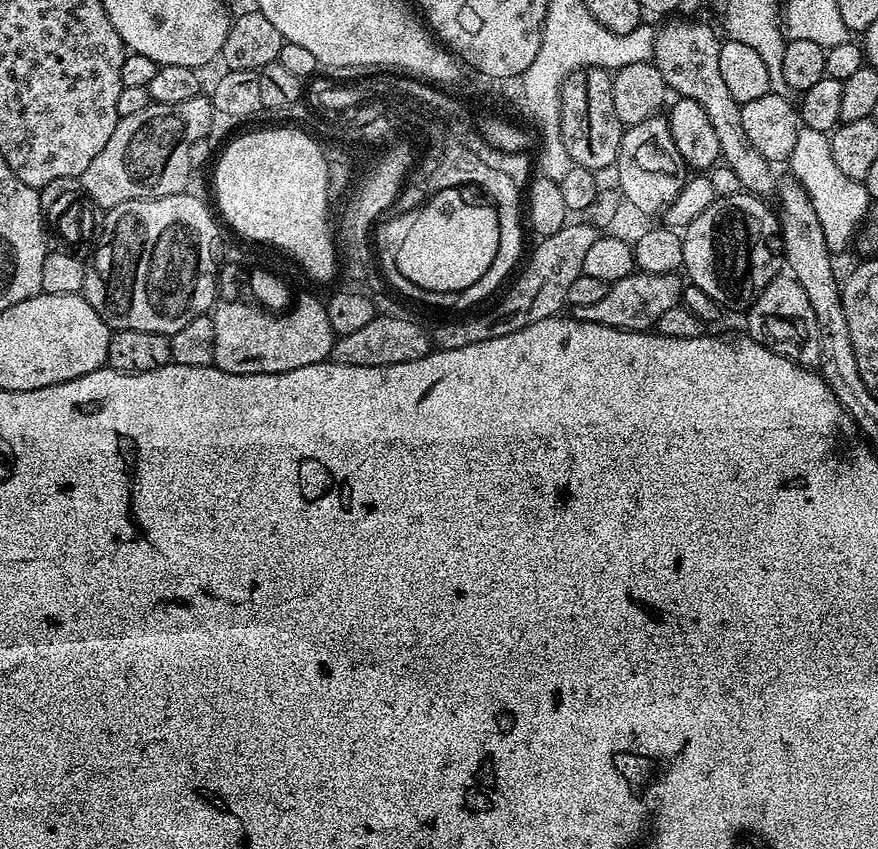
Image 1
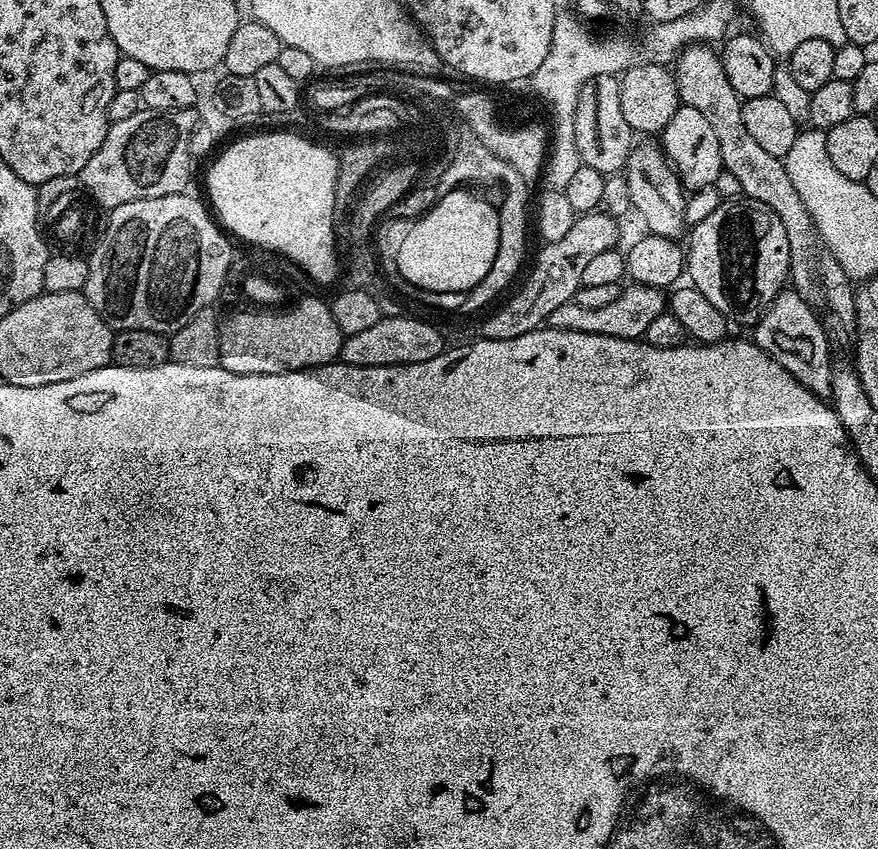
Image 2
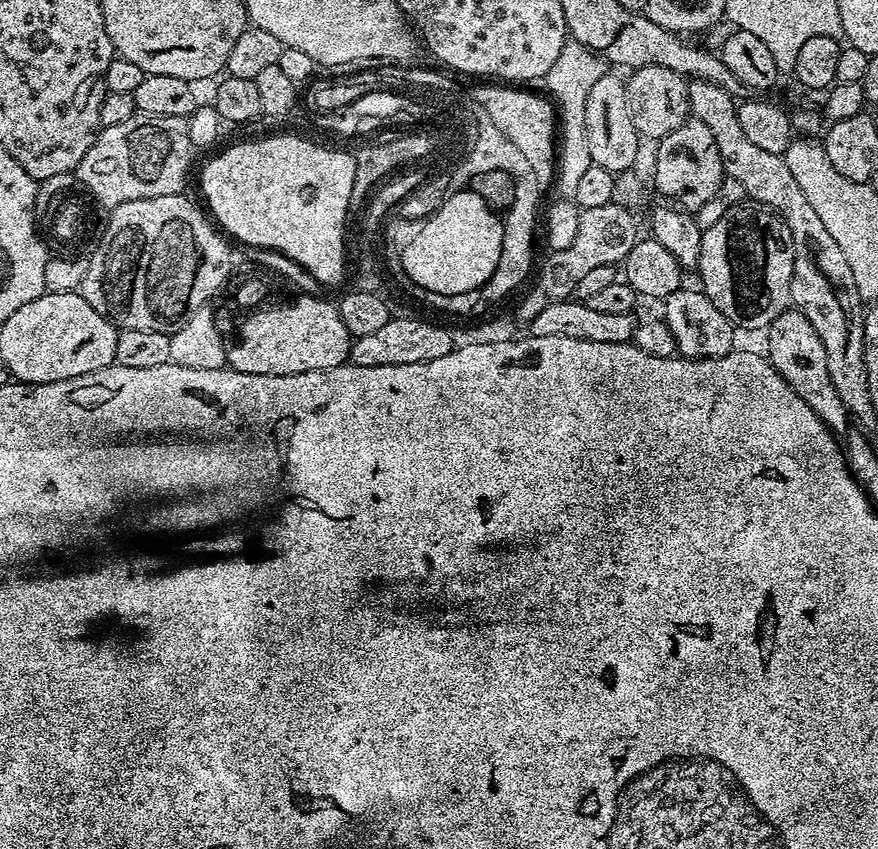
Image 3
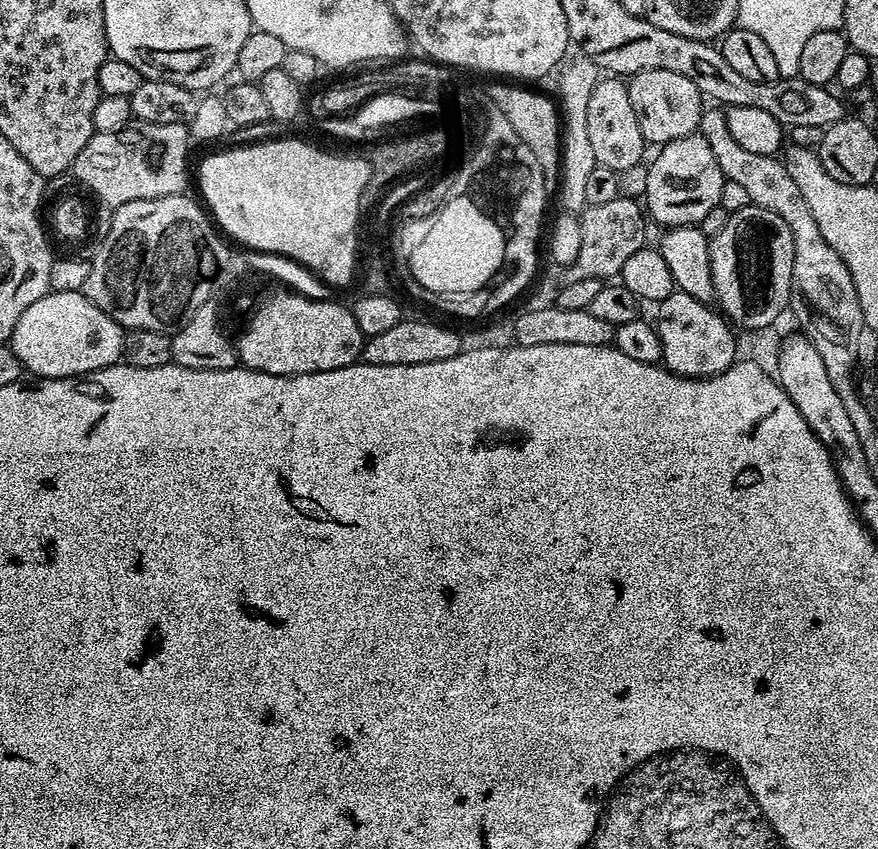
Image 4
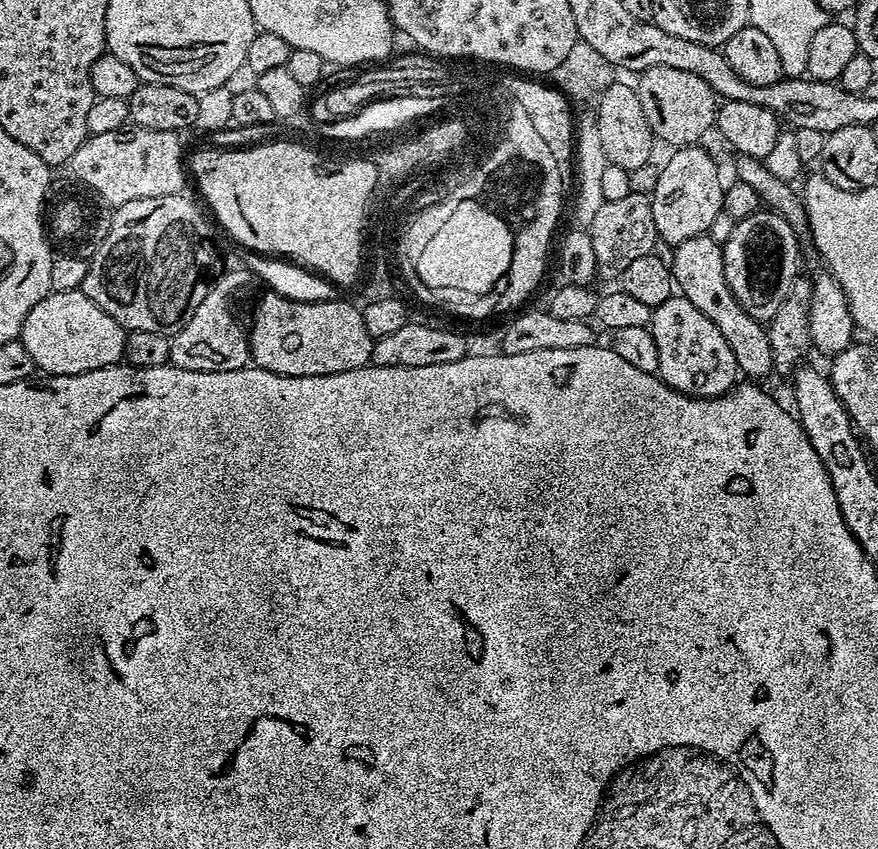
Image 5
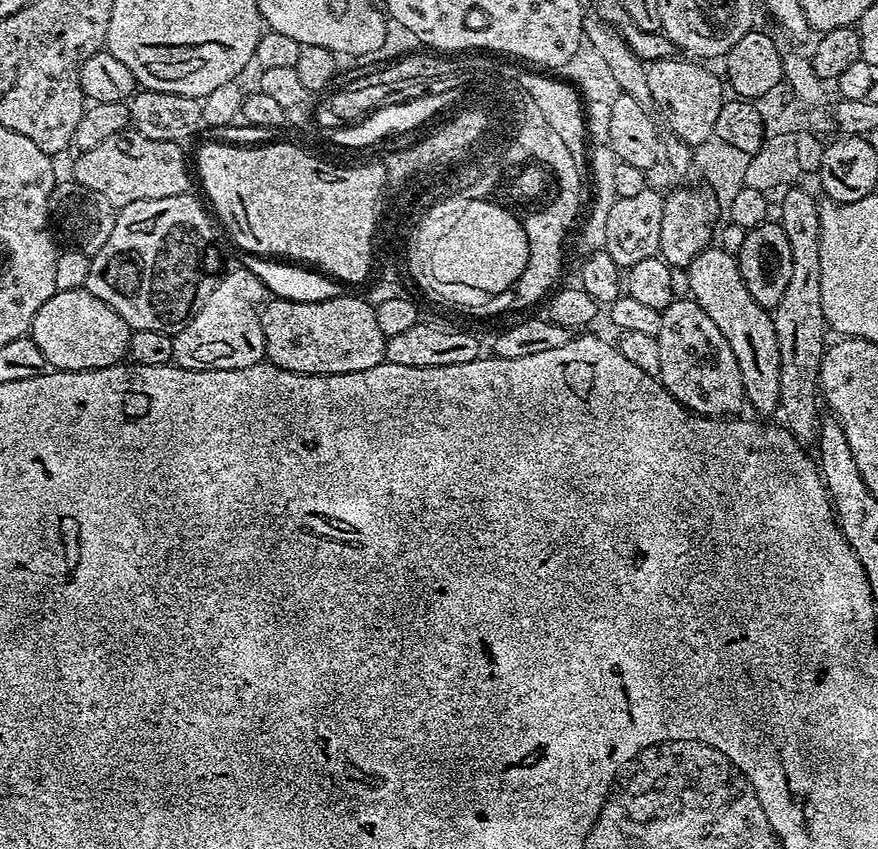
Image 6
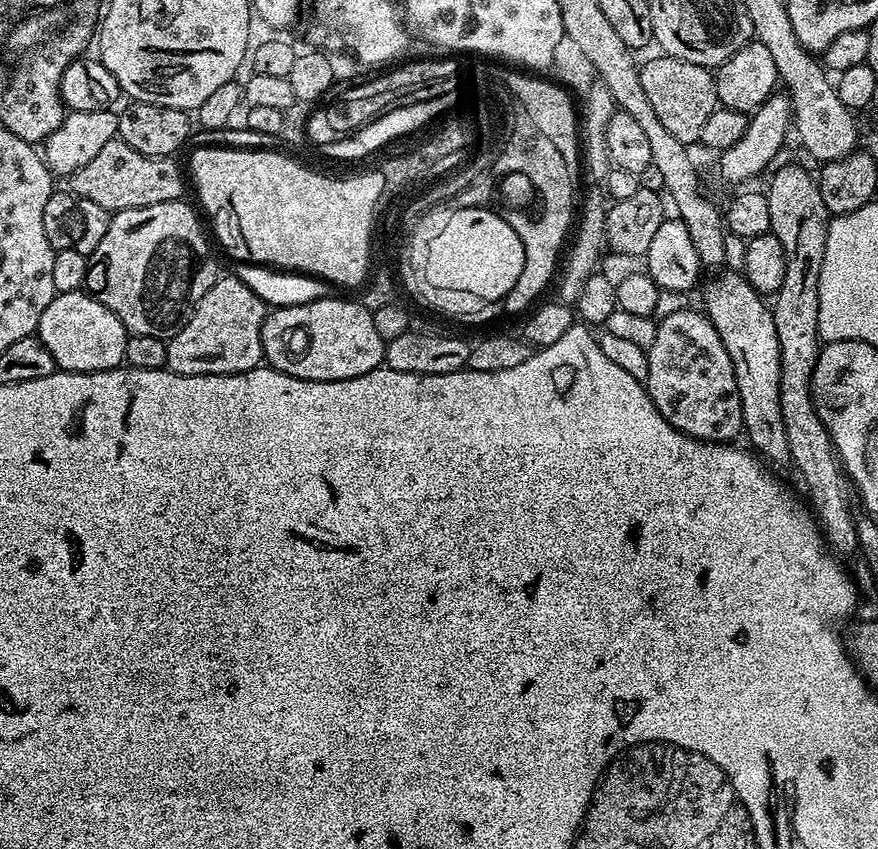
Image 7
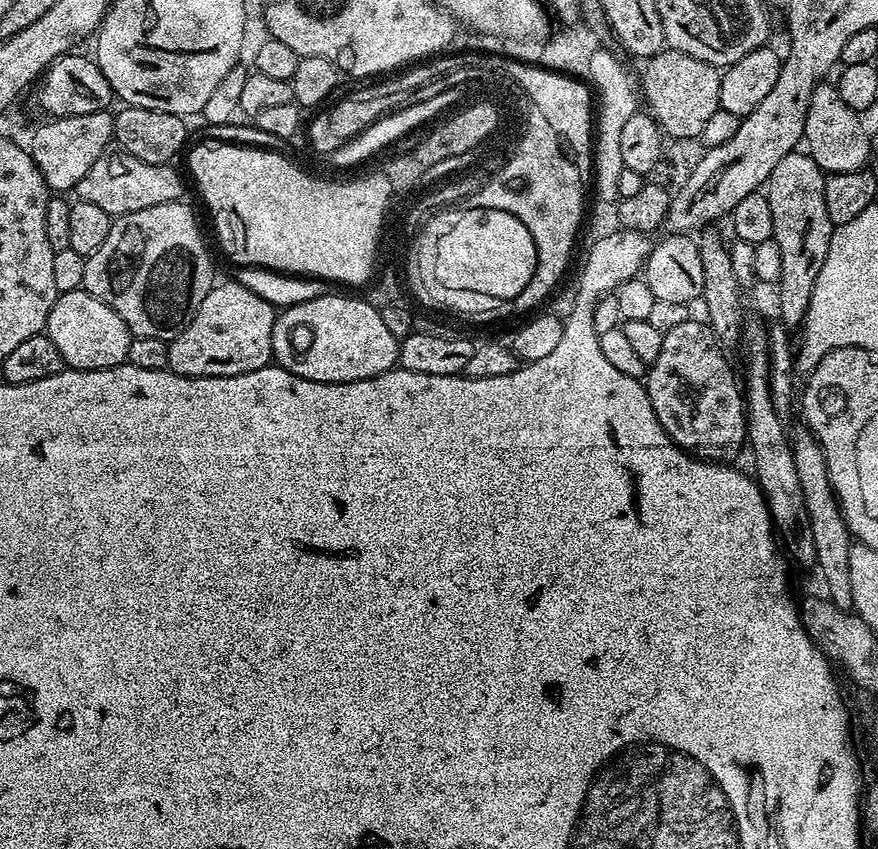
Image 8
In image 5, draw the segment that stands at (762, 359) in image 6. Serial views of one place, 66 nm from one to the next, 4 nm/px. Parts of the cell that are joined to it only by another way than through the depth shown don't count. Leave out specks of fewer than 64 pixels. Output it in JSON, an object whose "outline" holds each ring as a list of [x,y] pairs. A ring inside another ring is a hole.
{"outline":[[[695,236],[671,249],[670,267],[672,279],[679,295],[684,296],[710,321],[718,326],[726,342],[737,358],[739,371],[748,378],[760,378],[773,371],[773,353],[769,329],[761,321],[755,320],[736,300],[732,287],[728,284],[728,272],[724,268],[724,250],[714,238]]]}

